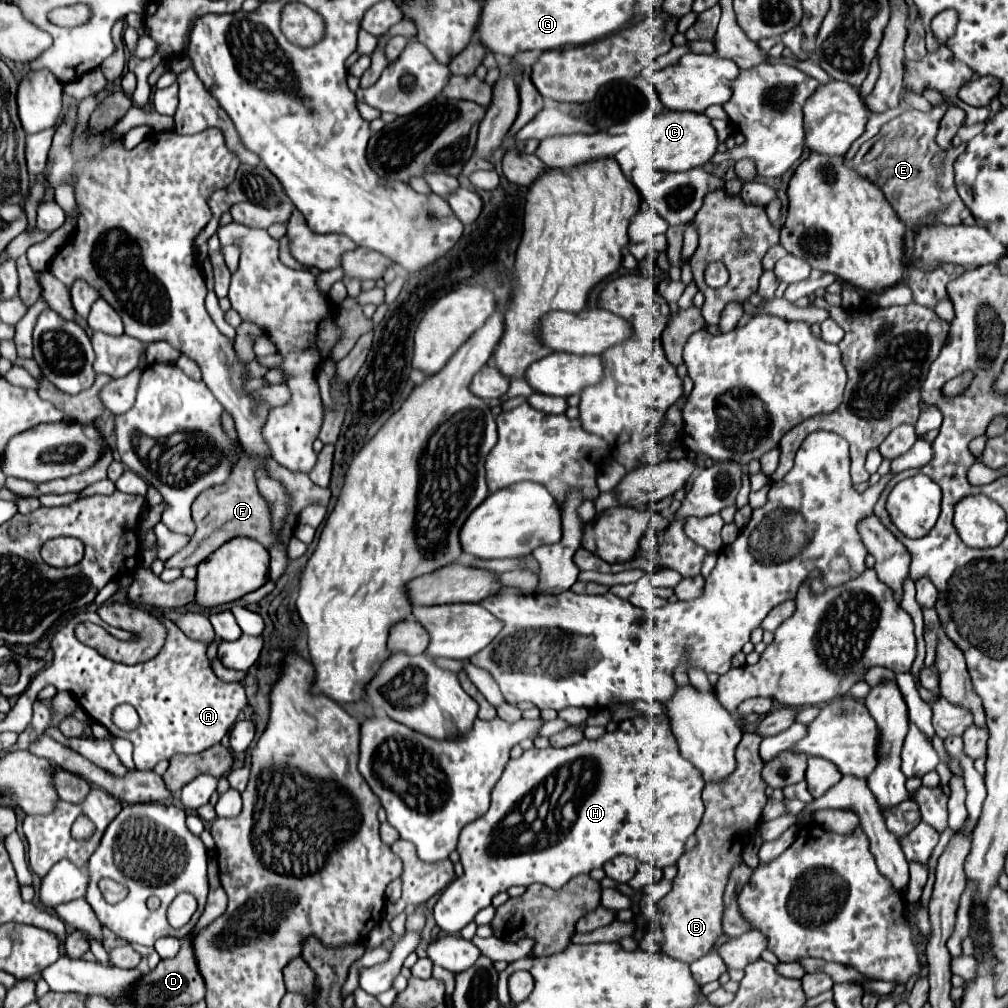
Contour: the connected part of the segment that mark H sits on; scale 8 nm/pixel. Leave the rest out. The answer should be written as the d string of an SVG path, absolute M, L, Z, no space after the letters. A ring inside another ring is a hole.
M660 715L660 717L632 717L632 719L624 719L618 727L618 731L614 733L606 733L602 735L600 739L596 741L590 741L590 739L584 739L582 743L576 743L576 745L570 745L570 747L564 747L564 749L556 749L556 747L546 747L546 749L528 749L524 751L518 759L510 759L502 777L498 779L496 787L492 789L490 793L490 809L476 821L468 823L462 833L460 833L460 841L458 841L458 853L460 853L460 861L464 865L464 877L460 879L454 879L442 893L442 897L438 899L436 907L434 907L434 919L438 921L438 927L444 931L444 933L460 933L462 927L466 927L474 915L488 907L492 903L492 897L500 891L506 891L508 887L512 885L532 885L532 883L542 883L542 885L548 885L552 889L560 889L562 885L566 885L572 877L576 875L582 875L582 873L590 873L592 869L596 867L602 867L608 859L612 859L614 855L630 855L634 859L640 859L640 861L648 861L660 869L664 869L666 865L672 865L680 859L680 855L684 853L684 841L698 829L700 825L700 819L702 819L702 813L704 813L704 803L700 799L700 793L702 793L702 787L704 787L704 781L700 779L700 771L696 771L696 767L692 767L692 763L688 763L678 747L676 747L676 737L672 735L672 729L670 729L670 723L668 723L668 717L666 715ZM514 815L522 815L522 821L518 823Z

